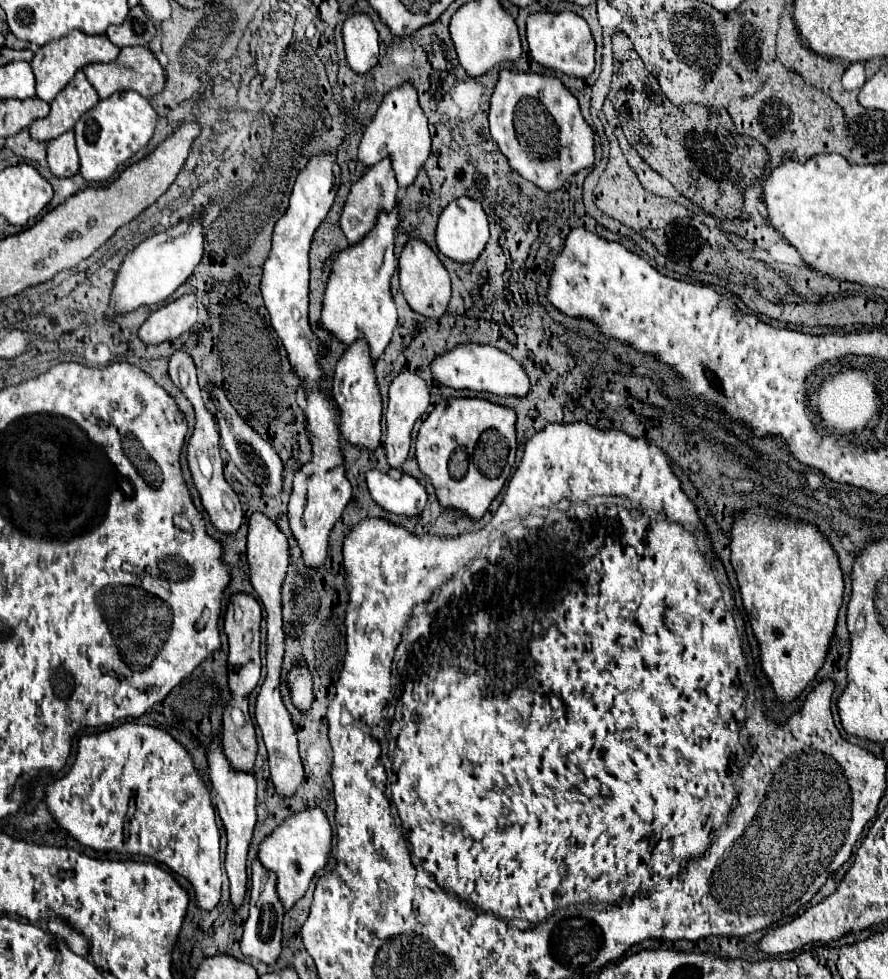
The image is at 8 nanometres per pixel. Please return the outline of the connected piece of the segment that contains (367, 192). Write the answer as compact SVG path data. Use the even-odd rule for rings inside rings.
M390 156L382 158L380 162L376 162L374 166L366 168L364 174L360 176L358 182L352 184L350 188L350 194L346 196L346 204L342 208L342 214L340 214L340 228L342 232L346 234L348 242L354 244L358 242L366 232L370 232L376 216L378 216L378 210L390 210L394 208L398 200L398 184L396 184L396 178L394 178L394 170L392 170L392 160Z

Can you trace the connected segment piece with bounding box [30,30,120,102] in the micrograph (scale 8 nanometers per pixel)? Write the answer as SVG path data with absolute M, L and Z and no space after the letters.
M72 30L66 36L54 40L54 42L48 42L46 46L42 46L34 52L34 58L30 62L32 70L36 74L36 96L44 102L54 100L54 96L74 78L76 70L80 70L92 62L112 62L118 56L118 52L120 52L120 48L116 44L110 44L110 40L104 34L90 36L82 30Z

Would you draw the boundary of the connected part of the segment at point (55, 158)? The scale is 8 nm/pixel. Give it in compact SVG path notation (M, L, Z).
M64 132L58 138L50 140L46 148L46 158L48 168L54 176L70 178L78 174L78 152L74 148L74 134Z

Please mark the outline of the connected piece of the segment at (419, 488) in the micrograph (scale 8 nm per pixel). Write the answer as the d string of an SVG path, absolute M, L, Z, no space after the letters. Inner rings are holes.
M370 470L366 472L366 486L372 500L396 516L418 516L428 500L426 488L404 472L384 474L380 470Z

